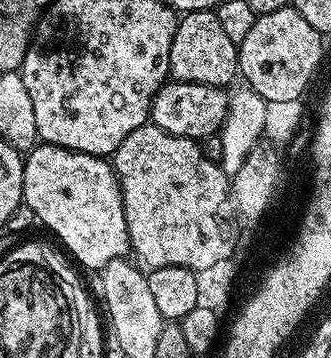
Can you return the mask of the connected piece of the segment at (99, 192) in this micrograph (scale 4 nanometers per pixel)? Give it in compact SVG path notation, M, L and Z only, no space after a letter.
M39 142L30 148L22 165L22 201L59 239L58 243L69 252L75 264L83 263L97 269L108 265L108 261L123 258L130 251L126 218L122 215L122 196L111 164L105 158Z

